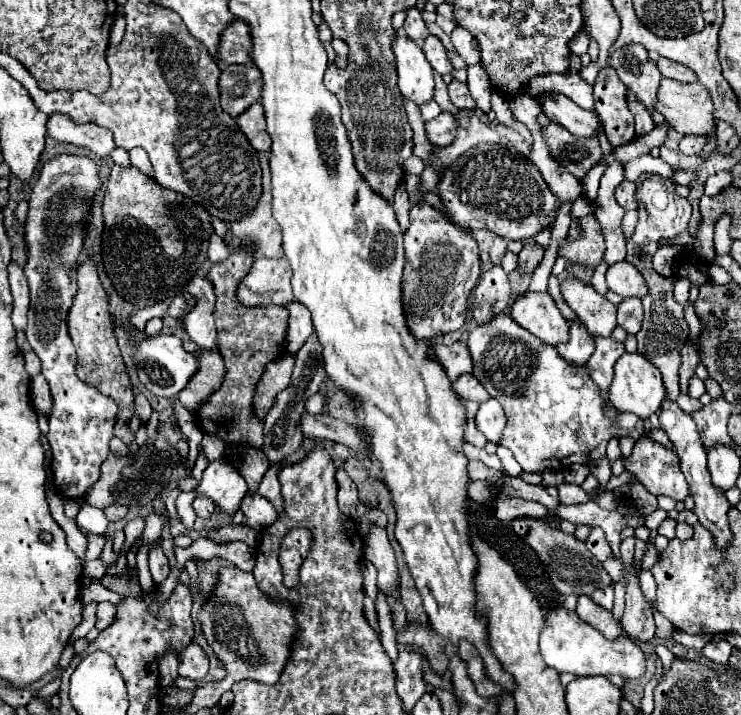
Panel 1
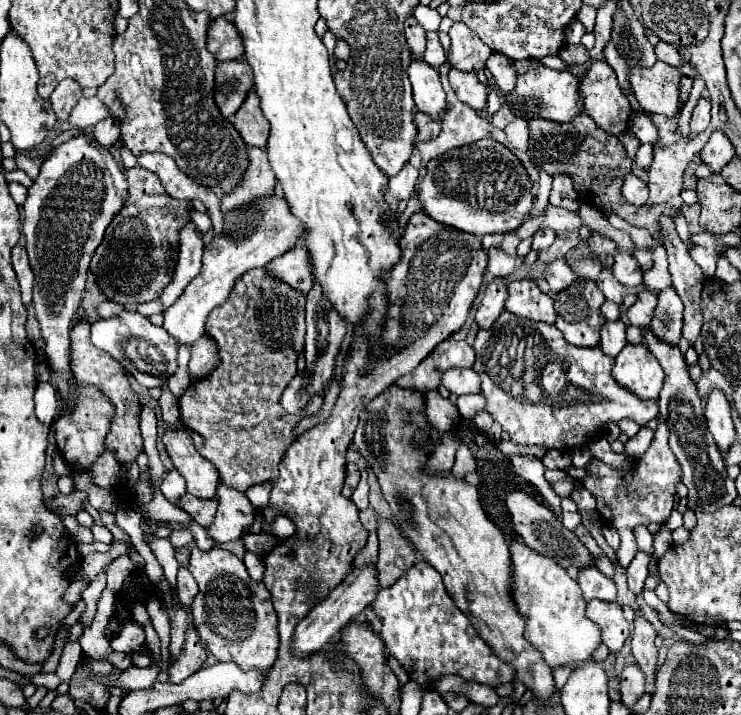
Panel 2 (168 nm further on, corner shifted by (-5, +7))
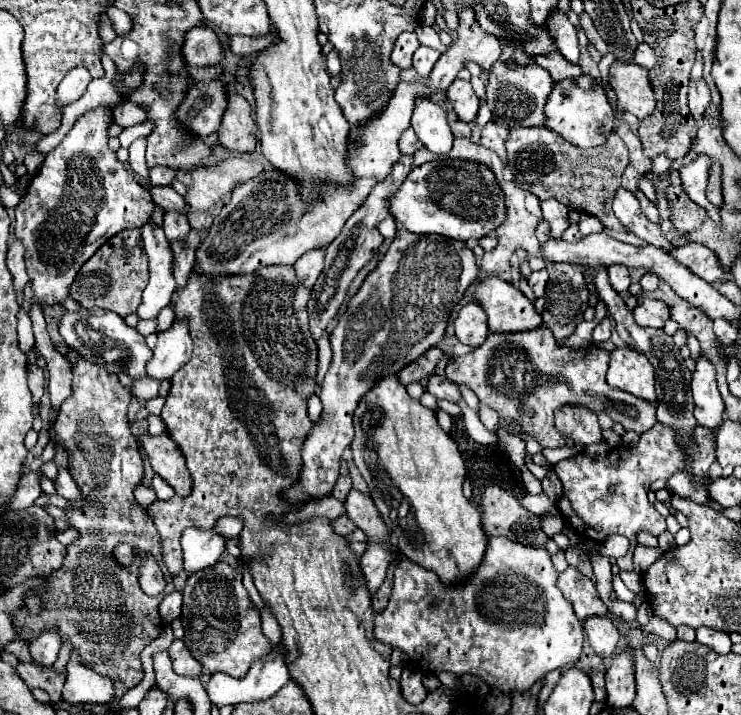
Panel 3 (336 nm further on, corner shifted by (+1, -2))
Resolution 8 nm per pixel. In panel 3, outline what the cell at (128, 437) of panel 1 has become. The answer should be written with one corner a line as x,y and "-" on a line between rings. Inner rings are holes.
70,350
68,362
72,364
72,374
74,374
72,396
62,402
60,416
50,432
70,452
70,470
72,470
76,484
82,490
82,496
84,496
82,502
76,502
66,510
68,526
76,528
80,532
80,538
68,546
64,566
60,570
56,570
54,574
50,574
48,594
44,594
40,590
42,602
44,602
44,612
40,616
32,618
32,616
24,614
22,610
18,610
16,624
26,626
34,634
40,632
42,626
58,624
60,632
62,632
62,640
68,640
72,644
72,648
80,650
82,664
86,664
88,668
92,668
104,676
110,676
114,680
116,698
120,698
126,690
140,684
140,680
144,678
140,652
154,638
158,638
158,634
162,632
158,604
166,594
170,594
174,590
174,582
168,576
168,590
164,590
160,596
144,594
140,588
140,582
138,582
140,564
142,564
144,556
150,554
156,558
158,564
162,564
162,540
160,540
160,534
158,534
152,518
148,516
148,512
144,508
140,508
140,504
132,496
132,490
136,488
136,484
140,484
140,480
144,476
138,442
136,442
136,438
130,430
130,422
126,418
126,408
128,408
132,394
128,388
124,388
120,384
116,374
108,374
102,366
90,364
80,352
-
118,542
128,542
136,550
134,562
130,568
118,566
112,556
112,548

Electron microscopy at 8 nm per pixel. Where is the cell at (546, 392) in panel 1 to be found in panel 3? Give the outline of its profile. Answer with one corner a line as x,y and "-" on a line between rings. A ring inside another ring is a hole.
540,326
536,330
526,330
526,332
512,332
512,334
500,334
500,332
492,332
488,334
486,342
478,348
474,348
470,354
464,354
460,358
450,358
448,366
446,366
446,378
450,382
458,382
468,386
478,400
484,406
490,406
492,410
498,412
500,416
500,428
508,434
512,434
512,426
518,424
520,430
532,438
536,438
536,442
542,448
562,448
566,446
564,436
554,428
554,412
560,410
562,406
584,406
592,412
602,412
606,410
606,414
614,420
620,422
626,430
634,430
638,434
644,434
646,430
650,430
650,426
656,424
654,418
654,404
632,396
628,392
622,392
618,388
608,386
606,382
606,368
610,364
610,352
602,350
598,346
588,346
588,348
562,348
554,342
554,336
550,334
550,330
546,330
546,326
-
522,406
528,406
530,410
534,410
534,416
526,416
522,412

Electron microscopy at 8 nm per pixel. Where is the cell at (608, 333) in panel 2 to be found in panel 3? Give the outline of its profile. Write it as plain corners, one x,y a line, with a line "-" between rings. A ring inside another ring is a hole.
604,318
604,320
594,328
592,340
594,340
594,344
602,344
602,342
610,340
610,320
608,320
608,318

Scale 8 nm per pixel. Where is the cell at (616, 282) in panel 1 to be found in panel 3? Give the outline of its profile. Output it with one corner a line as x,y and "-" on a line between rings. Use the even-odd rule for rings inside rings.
610,266
608,274
610,274
610,284
612,284
612,288
614,288
618,294
628,292
630,274
628,274
628,268
626,268
626,266

